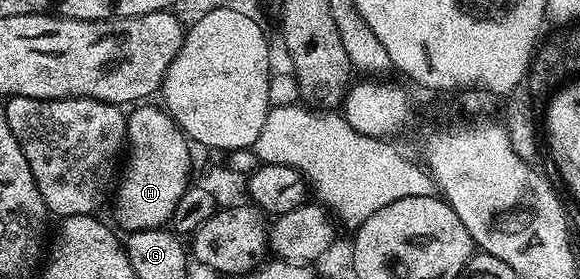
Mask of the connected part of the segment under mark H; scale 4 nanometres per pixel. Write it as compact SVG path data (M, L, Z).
M151 103L140 104L138 107L132 108L135 110L127 113L127 139L125 142L127 166L121 169L121 176L118 178L117 188L114 190L114 193L116 192L116 222L114 221L114 224L120 230L123 228L123 231L127 233L166 226L173 215L173 207L177 207L177 199L181 199L181 195L189 187L187 176L191 173L191 153L187 150L188 138L165 108L147 104Z

